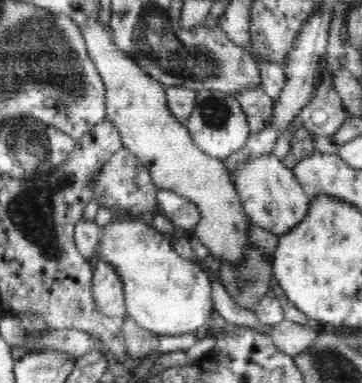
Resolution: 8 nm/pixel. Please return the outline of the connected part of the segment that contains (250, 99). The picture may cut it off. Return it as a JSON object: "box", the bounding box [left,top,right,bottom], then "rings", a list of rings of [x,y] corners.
{"box":[234,86,274,132],"rings":[[[262,86],[242,89],[234,94],[246,114],[251,132],[261,132],[273,120],[274,100],[267,96]]]}

